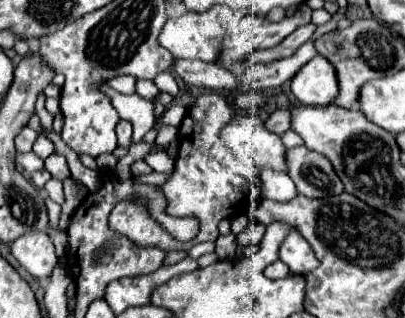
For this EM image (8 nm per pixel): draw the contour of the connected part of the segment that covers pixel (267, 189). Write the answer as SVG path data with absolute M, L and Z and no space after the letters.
M259 169L259 173L261 173L261 181L263 181L261 195L265 199L289 201L297 195L295 183L291 181L291 177L287 173L277 173L275 169Z

